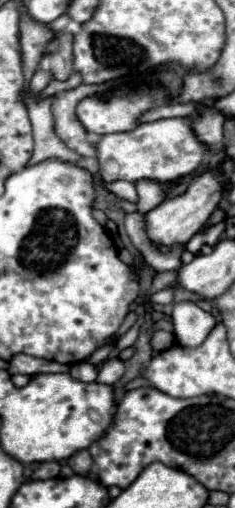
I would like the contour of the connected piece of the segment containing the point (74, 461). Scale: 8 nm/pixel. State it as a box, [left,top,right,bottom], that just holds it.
[67,450,93,474]

